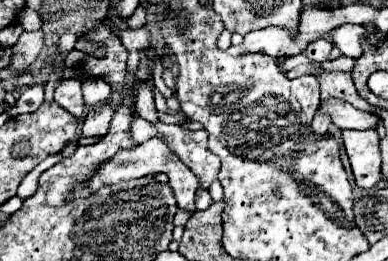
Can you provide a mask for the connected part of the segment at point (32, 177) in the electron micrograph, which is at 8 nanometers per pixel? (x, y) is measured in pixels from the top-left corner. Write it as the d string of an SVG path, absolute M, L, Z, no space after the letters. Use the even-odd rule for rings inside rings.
M59 155L55 157L49 157L45 163L40 163L32 171L30 171L20 183L16 195L19 196L22 200L32 196L37 187L38 187L38 178L45 169L49 169L51 165L55 165L59 161Z

